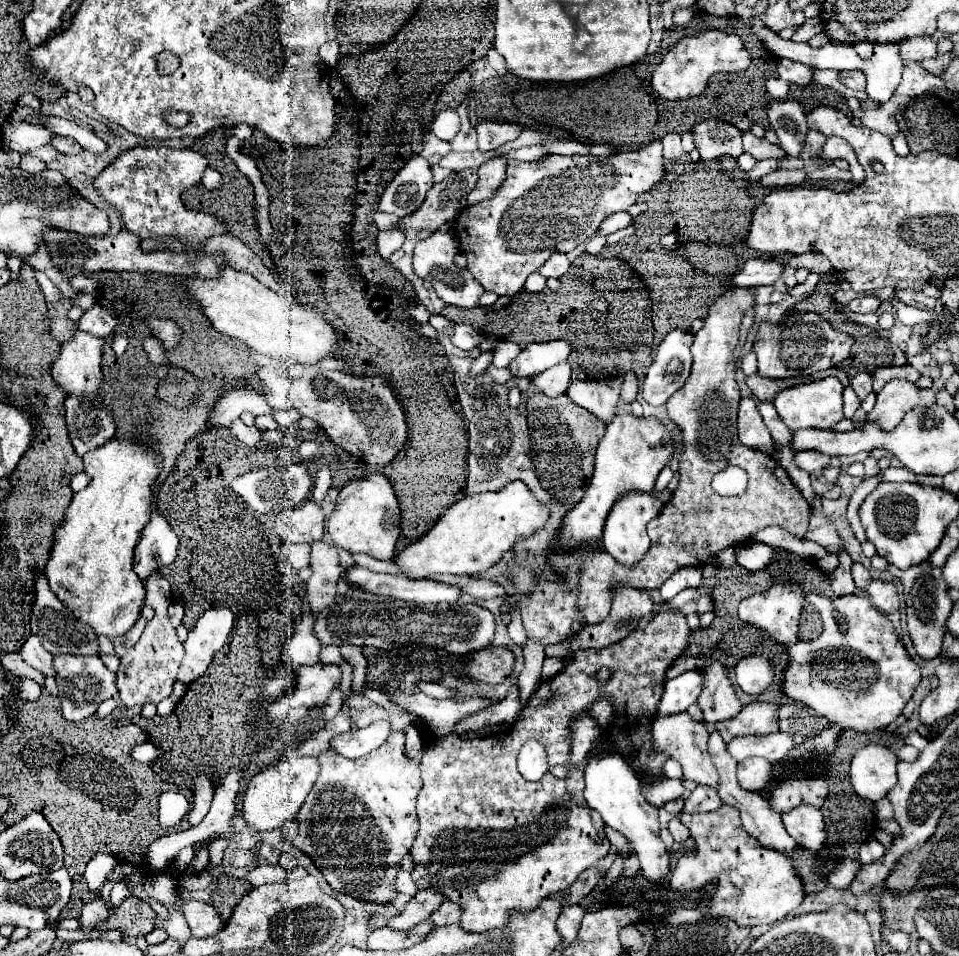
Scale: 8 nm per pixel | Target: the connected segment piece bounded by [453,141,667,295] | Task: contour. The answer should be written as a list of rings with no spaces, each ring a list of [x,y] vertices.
[[[653,141],[649,147],[643,147],[643,149],[633,151],[633,153],[613,153],[613,155],[609,155],[609,157],[597,157],[597,155],[547,155],[545,159],[541,159],[541,161],[531,161],[531,163],[525,163],[525,161],[509,161],[509,163],[507,163],[507,179],[505,179],[505,183],[499,187],[497,195],[495,195],[493,199],[489,199],[489,201],[481,201],[481,203],[475,203],[475,205],[469,205],[467,209],[463,209],[463,211],[457,215],[457,219],[453,221],[453,233],[455,233],[457,241],[459,241],[459,251],[467,257],[467,269],[469,269],[471,275],[483,285],[483,289],[493,291],[493,293],[497,293],[497,295],[513,295],[513,293],[517,293],[517,291],[523,287],[525,279],[527,279],[533,271],[537,271],[537,269],[543,267],[543,263],[549,259],[549,255],[553,253],[553,249],[555,249],[555,251],[565,251],[565,253],[573,251],[579,243],[585,243],[585,241],[597,231],[597,227],[601,225],[603,219],[607,219],[611,213],[627,211],[627,209],[637,201],[637,197],[639,197],[641,193],[645,193],[645,191],[649,191],[653,185],[661,183],[661,181],[665,179],[665,175],[667,175],[667,173],[665,173],[665,163],[663,163],[663,157],[661,157],[661,143],[659,143],[659,141]]]

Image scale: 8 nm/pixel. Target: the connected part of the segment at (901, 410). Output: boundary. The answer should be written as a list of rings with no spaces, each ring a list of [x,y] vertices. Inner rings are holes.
[[[893,379],[889,381],[881,393],[877,393],[877,403],[871,413],[867,413],[863,423],[855,423],[851,419],[839,421],[833,431],[855,431],[865,427],[867,423],[877,423],[883,431],[891,431],[891,427],[897,427],[899,421],[907,411],[911,411],[915,405],[933,405],[935,393],[931,389],[917,389],[913,383],[905,379]]]

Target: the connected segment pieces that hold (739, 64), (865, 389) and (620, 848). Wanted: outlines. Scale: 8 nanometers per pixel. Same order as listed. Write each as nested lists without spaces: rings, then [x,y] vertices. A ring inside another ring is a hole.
[[[707,31],[697,37],[681,39],[653,71],[651,87],[663,99],[687,99],[699,95],[707,87],[707,79],[713,73],[739,73],[745,71],[751,63],[749,51],[743,47],[743,41],[737,35],[723,31]]]
[[[857,373],[857,375],[851,379],[851,387],[857,391],[859,399],[867,397],[867,395],[873,391],[873,389],[871,389],[871,383],[873,383],[873,379],[871,379],[869,373]]]
[[[605,827],[605,835],[607,835],[609,843],[611,843],[611,849],[617,851],[617,853],[621,853],[623,857],[627,857],[627,853],[629,853],[627,839],[625,839],[619,831],[615,831],[615,829],[611,829],[611,827]]]

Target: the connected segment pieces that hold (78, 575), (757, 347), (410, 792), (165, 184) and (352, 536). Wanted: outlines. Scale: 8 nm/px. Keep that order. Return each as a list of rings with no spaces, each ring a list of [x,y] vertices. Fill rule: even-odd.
[[[111,439],[89,451],[83,457],[83,465],[91,483],[73,495],[65,523],[57,529],[45,577],[59,601],[77,619],[83,619],[95,635],[119,637],[133,627],[143,607],[145,587],[131,563],[133,547],[149,521],[153,505],[151,483],[161,471],[161,459],[147,445]]]
[[[815,313],[799,315],[793,325],[761,325],[757,331],[757,341],[753,343],[753,351],[757,355],[759,375],[769,379],[781,377],[797,377],[797,375],[813,375],[817,371],[835,367],[843,359],[849,357],[853,345],[853,337],[833,329],[825,319]]]
[[[399,731],[391,733],[387,743],[383,743],[379,749],[359,759],[349,759],[333,749],[325,749],[317,757],[321,771],[317,783],[313,785],[313,791],[307,795],[297,817],[281,827],[285,839],[289,839],[299,851],[303,851],[313,859],[315,867],[323,873],[323,877],[333,889],[353,895],[357,899],[385,903],[397,895],[395,891],[395,877],[399,871],[397,867],[401,865],[403,855],[409,853],[411,843],[419,829],[415,815],[415,801],[421,789],[419,765],[403,757],[403,745],[405,735]]]
[[[135,147],[129,149],[125,153],[121,153],[97,179],[95,179],[95,187],[99,189],[99,193],[103,195],[105,201],[109,201],[111,205],[115,205],[115,209],[121,215],[121,221],[125,223],[127,231],[139,235],[139,239],[147,239],[147,237],[179,237],[183,243],[189,243],[191,247],[201,245],[207,237],[211,237],[215,231],[211,227],[213,217],[209,217],[207,213],[199,213],[199,211],[191,211],[183,205],[181,201],[181,193],[193,185],[201,183],[201,177],[207,169],[207,159],[191,149],[167,149],[167,147]]]
[[[373,473],[365,479],[349,481],[339,491],[335,509],[327,523],[327,531],[337,547],[343,547],[351,553],[367,553],[375,559],[391,559],[399,539],[399,523],[401,509],[389,479],[381,473]]]

